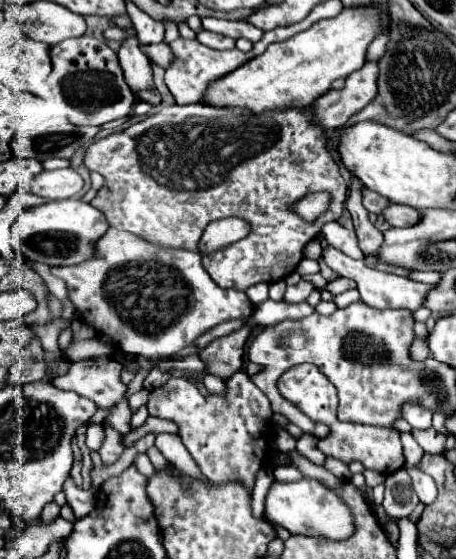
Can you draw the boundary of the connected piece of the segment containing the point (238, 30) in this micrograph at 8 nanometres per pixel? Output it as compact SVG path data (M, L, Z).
M205 17L204 20L202 20L202 26L204 26L206 30L212 30L212 32L222 32L222 34L234 38L234 40L238 40L238 38L248 38L250 42L258 42L258 40L262 38L262 34L264 34L260 28L256 28L256 26L252 26L252 24L244 22L244 20L234 20L234 22L230 22L230 20L215 17Z

